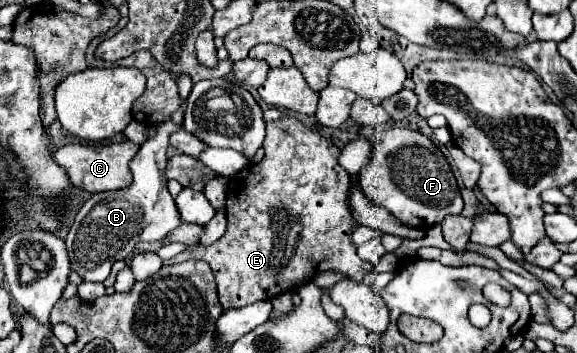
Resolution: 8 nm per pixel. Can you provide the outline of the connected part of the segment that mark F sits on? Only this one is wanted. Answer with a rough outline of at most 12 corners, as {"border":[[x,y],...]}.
{"border":[[377,132],[357,174],[369,200],[419,230],[461,214],[443,152]]}

